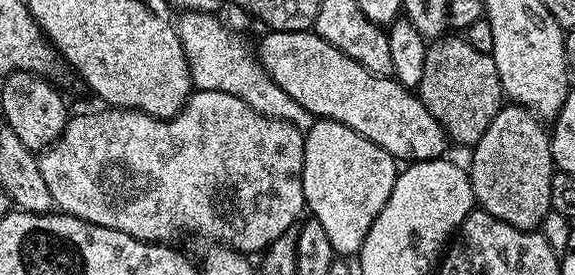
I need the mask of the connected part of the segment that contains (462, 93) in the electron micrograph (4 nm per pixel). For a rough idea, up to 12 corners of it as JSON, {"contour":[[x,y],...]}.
{"contour":[[467,38],[429,46],[418,94],[453,144],[474,145],[505,94]]}

